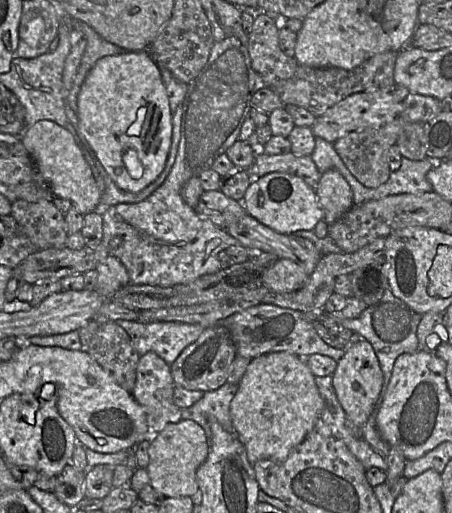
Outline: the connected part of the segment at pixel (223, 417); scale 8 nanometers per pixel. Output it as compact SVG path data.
M226 382L216 390L204 392L193 406L181 409L182 419L193 420L203 427L208 447L212 435L211 420L216 420L226 431L234 433L230 405L237 390L238 385Z

